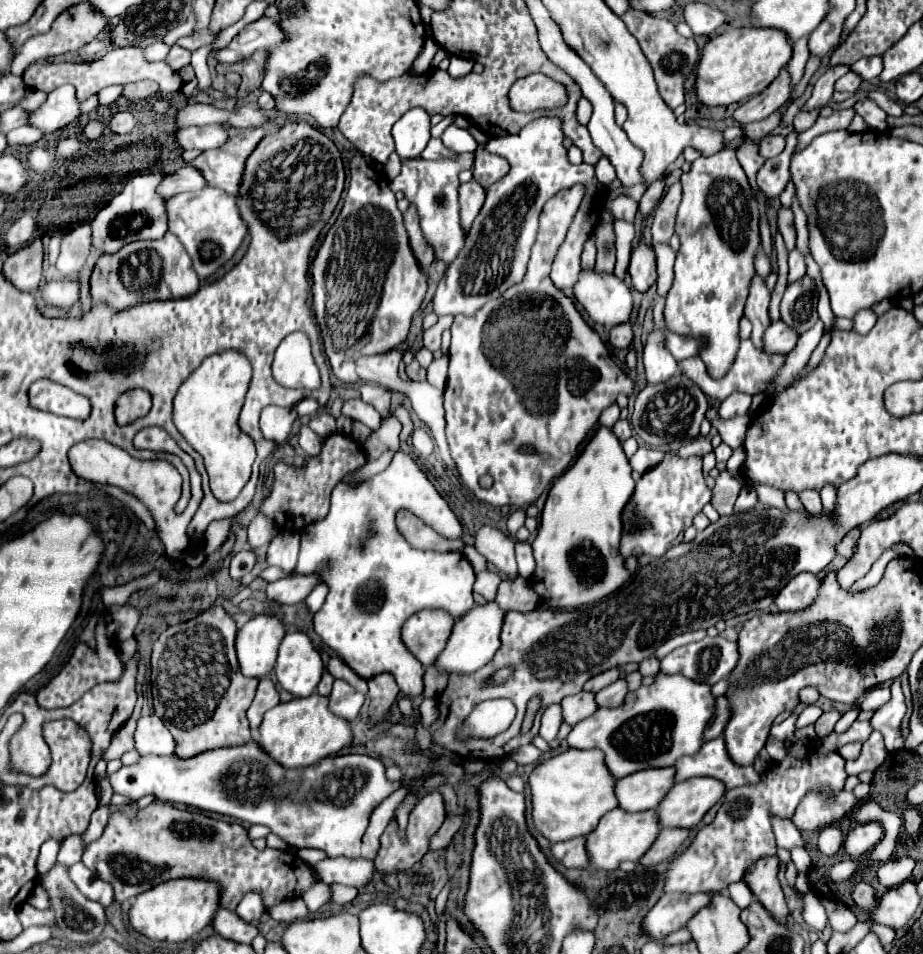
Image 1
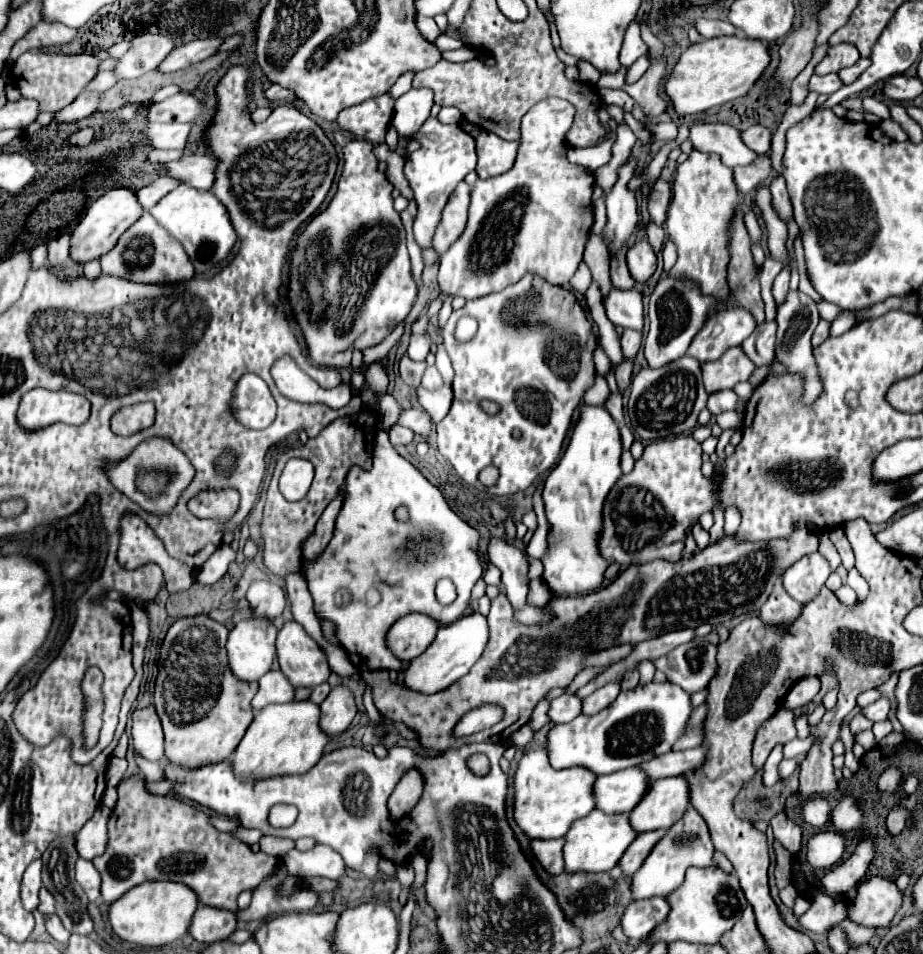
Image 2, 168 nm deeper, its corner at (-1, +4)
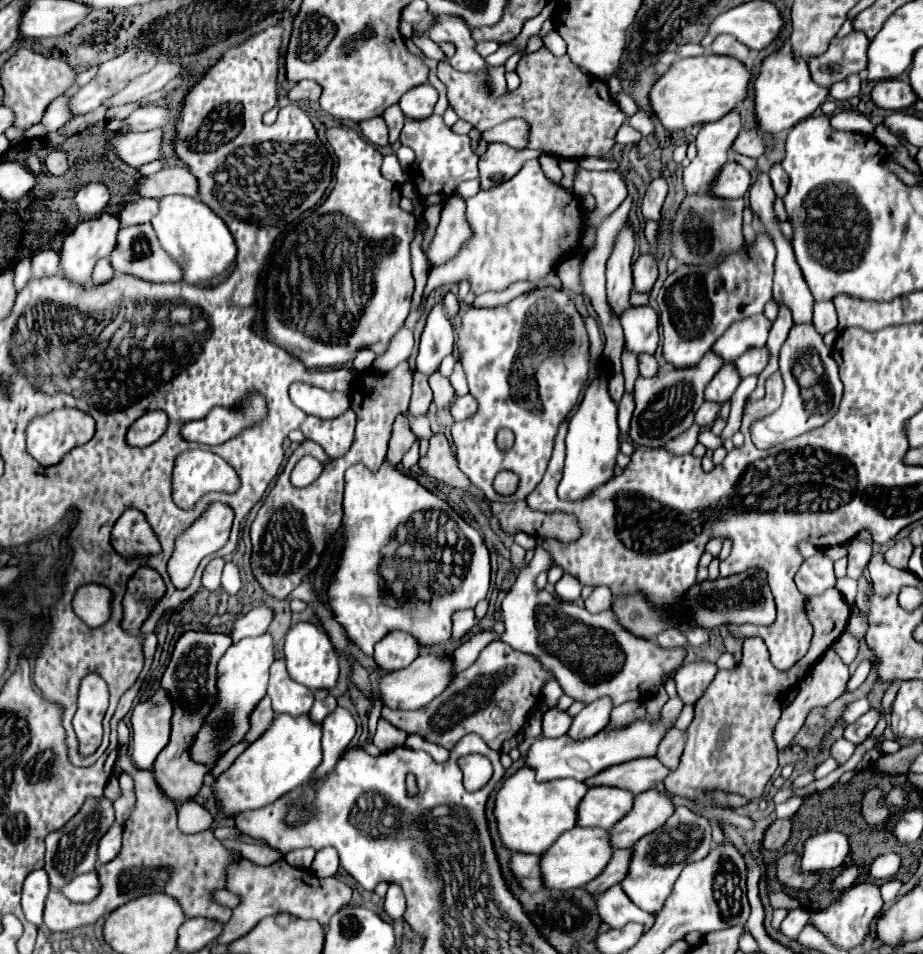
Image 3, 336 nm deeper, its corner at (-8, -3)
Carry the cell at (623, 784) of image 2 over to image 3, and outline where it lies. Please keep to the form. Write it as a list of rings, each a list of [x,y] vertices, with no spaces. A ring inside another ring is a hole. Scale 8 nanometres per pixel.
[[[592,787],[582,797],[576,813],[578,827],[612,829],[632,809],[634,795],[616,787]]]

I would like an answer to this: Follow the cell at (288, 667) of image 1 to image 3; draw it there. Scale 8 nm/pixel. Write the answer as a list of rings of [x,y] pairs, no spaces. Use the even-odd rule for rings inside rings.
[[[300,621],[290,627],[286,635],[286,645],[284,645],[284,657],[288,663],[288,673],[294,681],[306,685],[308,689],[332,689],[338,681],[340,665],[338,665],[338,653],[330,641],[330,637],[316,627],[314,623]]]

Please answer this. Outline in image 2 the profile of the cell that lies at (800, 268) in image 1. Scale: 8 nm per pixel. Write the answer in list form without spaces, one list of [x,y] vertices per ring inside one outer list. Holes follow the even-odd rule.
[[[781,270],[781,274],[775,278],[773,296],[775,296],[777,304],[781,304],[785,300],[785,294],[789,290],[789,278],[791,278],[791,270]]]

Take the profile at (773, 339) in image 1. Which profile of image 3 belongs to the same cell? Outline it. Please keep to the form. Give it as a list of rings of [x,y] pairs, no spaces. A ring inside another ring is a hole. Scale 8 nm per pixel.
[[[762,347],[762,349],[750,349],[748,353],[740,355],[734,365],[736,365],[736,371],[740,373],[740,377],[748,377],[748,375],[754,375],[754,373],[760,373],[768,363],[768,349]]]

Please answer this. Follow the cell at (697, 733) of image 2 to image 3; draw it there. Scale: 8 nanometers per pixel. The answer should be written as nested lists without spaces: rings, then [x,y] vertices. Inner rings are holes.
[[[674,727],[660,739],[660,749],[656,751],[656,759],[668,765],[670,771],[676,771],[676,765],[680,763],[680,755],[684,751],[684,739],[686,731],[678,731]]]

